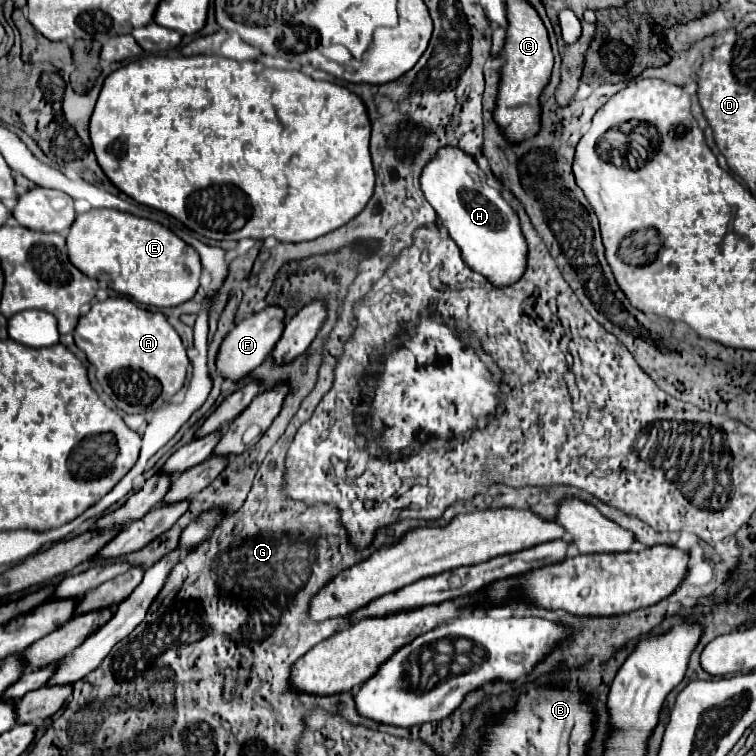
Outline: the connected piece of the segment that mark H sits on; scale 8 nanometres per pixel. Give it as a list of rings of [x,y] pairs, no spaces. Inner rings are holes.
[[[455,148],[439,150],[437,158],[425,166],[421,174],[421,190],[435,208],[449,236],[459,246],[463,262],[489,278],[497,288],[511,286],[521,280],[527,268],[527,242],[519,228],[515,210],[503,200],[499,190],[483,184],[485,174],[469,154]]]

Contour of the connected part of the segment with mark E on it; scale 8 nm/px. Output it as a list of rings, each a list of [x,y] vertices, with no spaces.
[[[93,208],[79,214],[67,234],[71,262],[105,282],[111,290],[133,298],[143,306],[179,306],[191,300],[199,288],[201,258],[163,224],[111,208]]]

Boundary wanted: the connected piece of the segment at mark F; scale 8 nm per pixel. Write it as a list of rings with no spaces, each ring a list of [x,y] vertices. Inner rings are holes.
[[[267,306],[261,312],[235,324],[235,328],[223,340],[219,354],[217,354],[217,368],[221,370],[221,374],[233,380],[239,380],[251,374],[273,352],[275,344],[279,342],[283,334],[283,328],[285,328],[285,310],[279,306]]]

